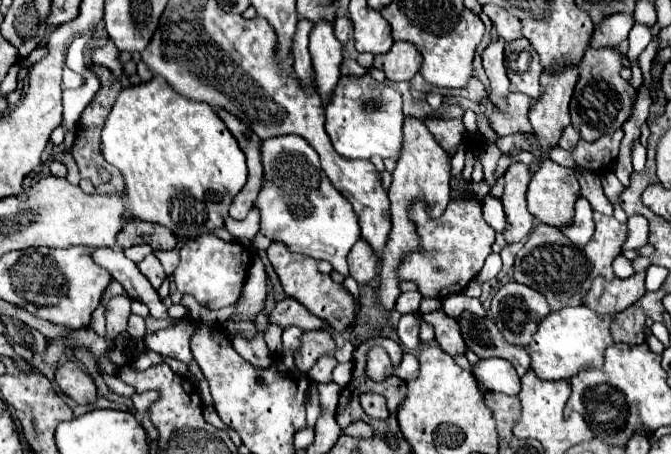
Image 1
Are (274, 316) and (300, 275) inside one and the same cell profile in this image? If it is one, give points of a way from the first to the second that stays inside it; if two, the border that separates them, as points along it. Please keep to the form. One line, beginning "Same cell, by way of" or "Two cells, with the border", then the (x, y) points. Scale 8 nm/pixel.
Two cells, with the border (286, 296), (292, 297), (293, 299), (299, 301), (299, 303), (301, 303), (303, 307), (306, 307), (313, 315), (320, 317), (324, 321), (325, 325)

